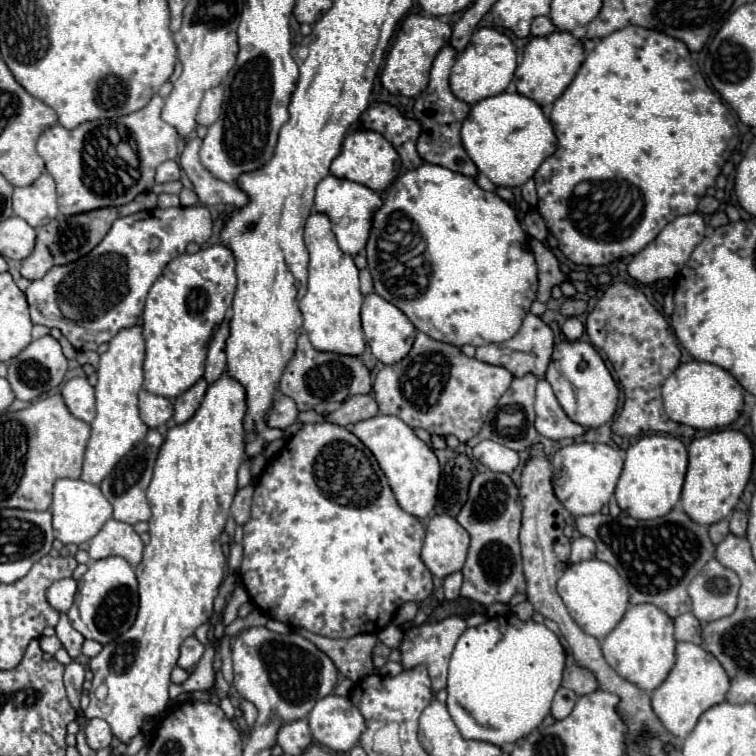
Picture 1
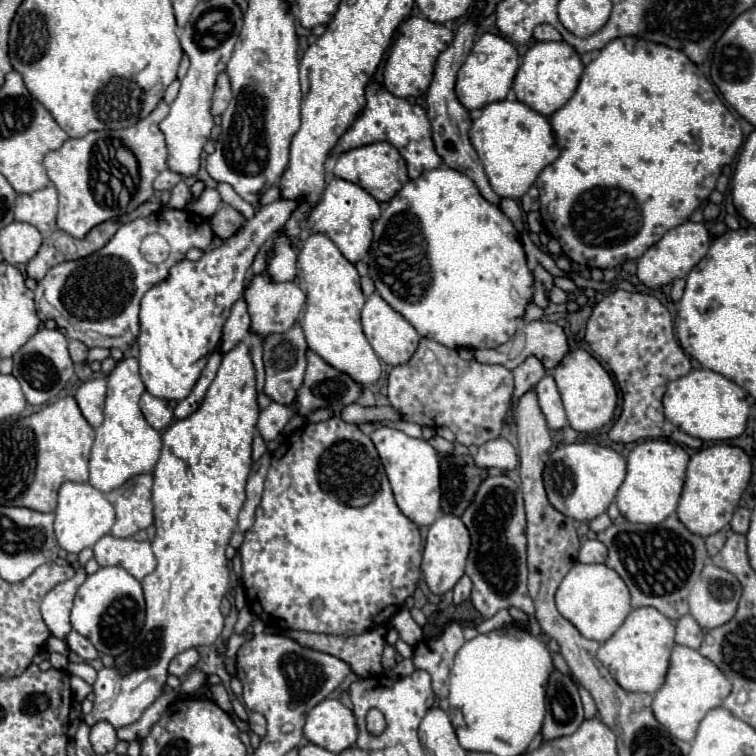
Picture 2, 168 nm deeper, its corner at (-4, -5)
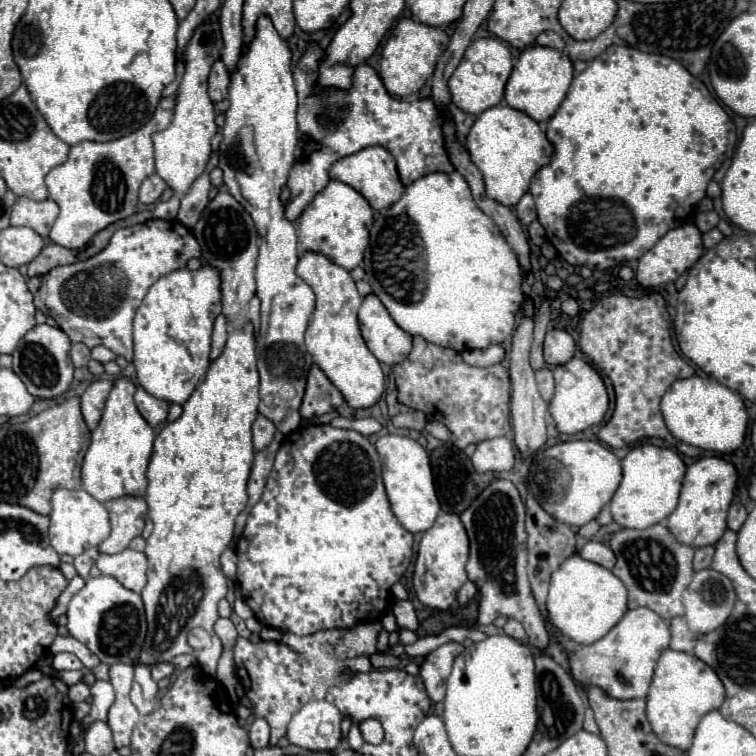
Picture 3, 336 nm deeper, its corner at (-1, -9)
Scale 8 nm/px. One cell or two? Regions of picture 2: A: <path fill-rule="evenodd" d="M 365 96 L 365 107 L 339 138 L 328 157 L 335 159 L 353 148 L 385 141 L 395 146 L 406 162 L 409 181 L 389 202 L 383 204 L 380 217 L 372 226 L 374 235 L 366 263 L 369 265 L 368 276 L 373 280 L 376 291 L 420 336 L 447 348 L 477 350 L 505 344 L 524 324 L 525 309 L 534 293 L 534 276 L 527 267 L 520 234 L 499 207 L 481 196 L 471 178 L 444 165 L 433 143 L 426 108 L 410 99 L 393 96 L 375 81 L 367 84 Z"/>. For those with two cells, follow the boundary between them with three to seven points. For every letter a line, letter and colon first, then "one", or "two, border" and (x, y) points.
A: two, border (443, 165), (428, 169), (417, 177), (409, 179)

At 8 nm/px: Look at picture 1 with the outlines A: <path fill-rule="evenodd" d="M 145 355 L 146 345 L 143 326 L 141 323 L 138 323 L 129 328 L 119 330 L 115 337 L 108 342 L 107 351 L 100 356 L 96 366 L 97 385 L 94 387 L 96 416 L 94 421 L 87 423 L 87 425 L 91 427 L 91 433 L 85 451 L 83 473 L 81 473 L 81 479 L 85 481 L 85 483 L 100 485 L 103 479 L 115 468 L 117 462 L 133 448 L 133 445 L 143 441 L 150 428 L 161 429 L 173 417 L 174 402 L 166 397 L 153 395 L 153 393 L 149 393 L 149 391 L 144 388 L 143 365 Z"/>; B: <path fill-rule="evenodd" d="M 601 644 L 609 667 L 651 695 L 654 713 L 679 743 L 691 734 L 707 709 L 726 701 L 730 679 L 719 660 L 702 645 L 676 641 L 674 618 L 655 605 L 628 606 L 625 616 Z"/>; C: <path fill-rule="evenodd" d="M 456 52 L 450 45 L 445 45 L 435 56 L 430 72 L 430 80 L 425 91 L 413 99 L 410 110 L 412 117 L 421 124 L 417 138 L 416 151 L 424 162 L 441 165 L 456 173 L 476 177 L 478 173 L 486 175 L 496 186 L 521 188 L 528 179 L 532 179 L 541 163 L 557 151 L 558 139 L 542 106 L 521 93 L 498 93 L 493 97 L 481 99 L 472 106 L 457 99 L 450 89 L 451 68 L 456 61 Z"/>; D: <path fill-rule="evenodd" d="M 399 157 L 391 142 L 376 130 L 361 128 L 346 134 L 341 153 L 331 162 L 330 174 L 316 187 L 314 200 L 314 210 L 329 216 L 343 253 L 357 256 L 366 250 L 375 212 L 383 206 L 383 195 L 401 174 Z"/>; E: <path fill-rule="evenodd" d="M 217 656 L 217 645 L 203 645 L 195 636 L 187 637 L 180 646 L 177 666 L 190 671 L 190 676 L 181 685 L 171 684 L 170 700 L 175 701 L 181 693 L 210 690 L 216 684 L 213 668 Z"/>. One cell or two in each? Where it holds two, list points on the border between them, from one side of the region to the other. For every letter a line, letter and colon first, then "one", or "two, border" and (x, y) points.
A: two, border (143, 388), (137, 394), (137, 407), (140, 419), (149, 428)
B: two, border (677, 641), (674, 664), (651, 694)
C: two, border (471, 106), (468, 115), (462, 121), (459, 136), (462, 147), (478, 172)
D: two, border (329, 174), (364, 184), (382, 195)
E: two, border (206, 646), (199, 659), (191, 671)

